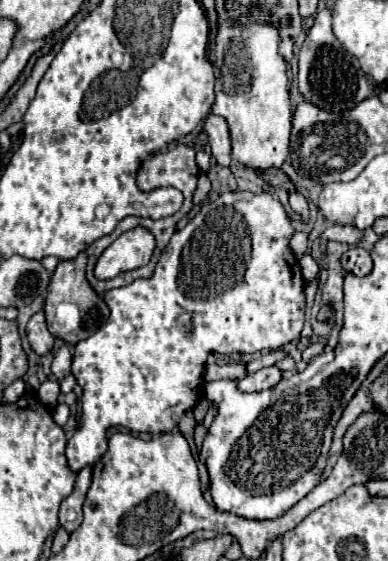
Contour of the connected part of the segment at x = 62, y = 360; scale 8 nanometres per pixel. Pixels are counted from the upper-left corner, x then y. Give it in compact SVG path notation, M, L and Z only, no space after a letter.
M64 343L54 351L52 359L52 373L56 375L58 381L62 381L70 373L70 365L72 365L72 345Z

